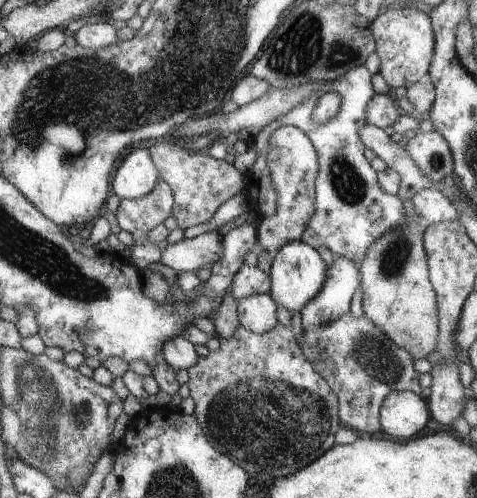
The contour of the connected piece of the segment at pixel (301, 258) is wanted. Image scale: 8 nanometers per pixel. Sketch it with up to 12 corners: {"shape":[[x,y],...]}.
{"shape":[[298,240],[274,253],[268,294],[300,313],[324,286],[327,268]]}

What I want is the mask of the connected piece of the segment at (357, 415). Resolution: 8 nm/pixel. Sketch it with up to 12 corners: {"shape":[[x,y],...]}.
{"shape":[[348,311],[303,330],[304,356],[371,436],[391,392],[422,396],[411,354]]}

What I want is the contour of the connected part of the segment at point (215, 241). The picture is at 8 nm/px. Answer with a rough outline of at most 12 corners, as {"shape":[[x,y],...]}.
{"shape":[[209,231],[168,245],[161,262],[197,272],[222,258],[223,237]]}

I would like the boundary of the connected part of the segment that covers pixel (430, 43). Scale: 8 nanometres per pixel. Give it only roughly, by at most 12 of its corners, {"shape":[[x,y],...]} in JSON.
{"shape":[[388,9],[371,21],[391,91],[418,83],[434,52],[430,17]]}

